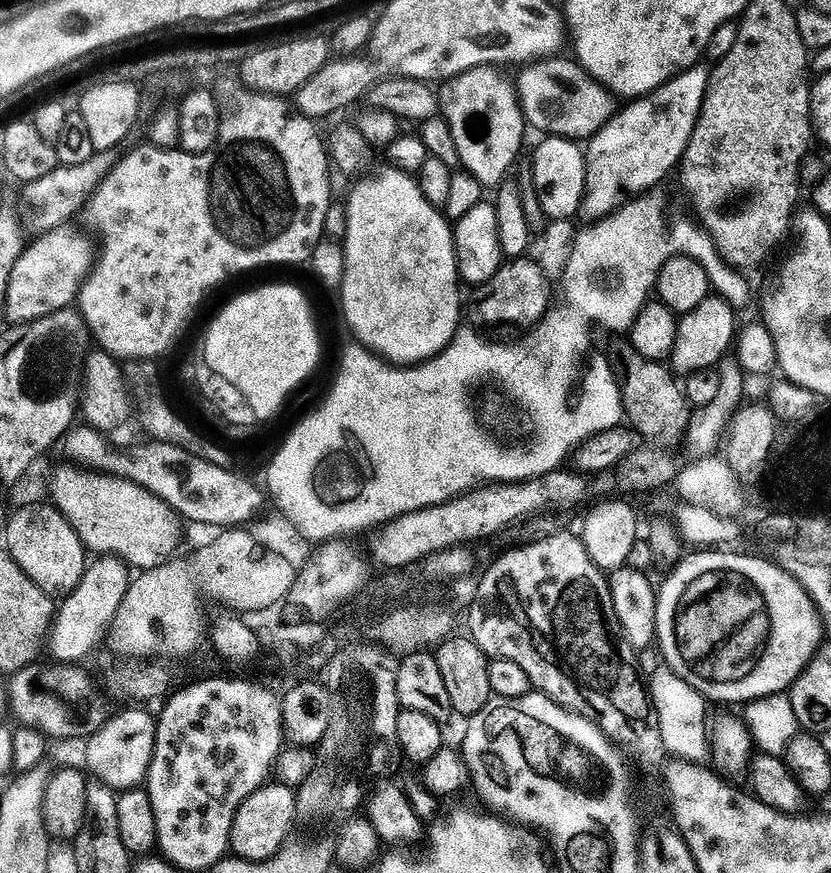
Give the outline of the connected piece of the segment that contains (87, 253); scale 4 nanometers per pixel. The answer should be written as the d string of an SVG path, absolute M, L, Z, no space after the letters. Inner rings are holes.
M59 228L43 233L44 236L29 245L11 272L8 283L7 302L4 305L7 318L12 321L31 322L57 310L69 307L79 295L85 278L94 262L91 246L82 241L74 241L65 229Z

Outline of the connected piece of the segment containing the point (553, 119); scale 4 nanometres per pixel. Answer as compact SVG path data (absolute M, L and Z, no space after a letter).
M543 58L529 63L518 79L518 95L520 107L524 110L525 121L548 136L563 136L565 140L587 142L603 130L618 111L618 100L600 81L590 75L585 68L580 67L575 59L556 60L557 58Z

